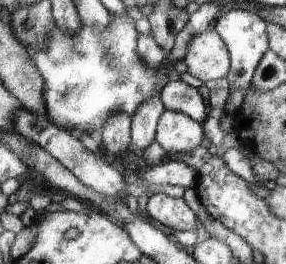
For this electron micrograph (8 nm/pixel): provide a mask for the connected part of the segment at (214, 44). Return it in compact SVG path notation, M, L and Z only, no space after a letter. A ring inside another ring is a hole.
M214 27L195 35L188 44L183 59L188 73L205 84L210 80L226 78L232 67L228 46Z

